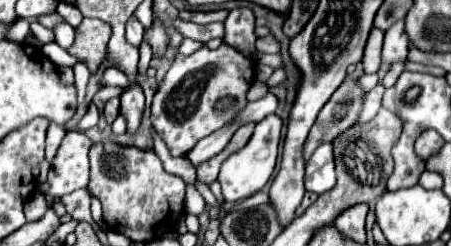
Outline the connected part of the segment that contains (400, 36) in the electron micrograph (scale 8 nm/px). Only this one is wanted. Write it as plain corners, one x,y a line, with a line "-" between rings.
404,20
394,22
384,36
384,50
382,50
382,62
394,64
400,60
406,60
408,56
408,34
404,32

